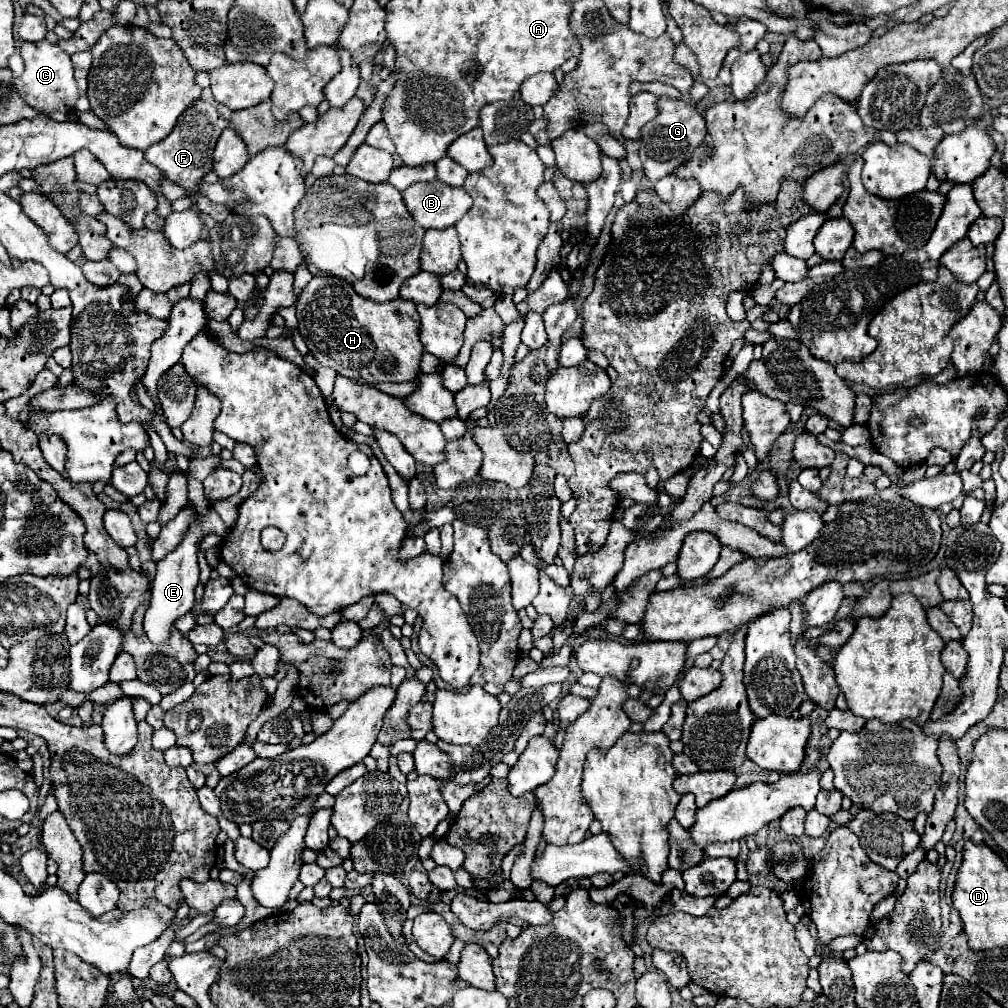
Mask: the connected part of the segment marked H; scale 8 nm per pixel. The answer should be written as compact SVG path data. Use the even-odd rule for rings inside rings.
M312 277L312 281L302 289L296 301L298 313L298 333L308 345L310 353L326 367L332 367L338 375L348 379L364 379L366 383L404 383L412 381L420 373L422 343L418 337L418 311L408 299L394 299L376 303L372 299L360 297L352 285L340 281L338 277Z

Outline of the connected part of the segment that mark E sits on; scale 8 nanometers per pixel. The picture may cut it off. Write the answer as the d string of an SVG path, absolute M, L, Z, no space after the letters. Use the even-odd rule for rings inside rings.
M208 509L206 515L196 515L192 519L182 543L158 563L158 571L152 581L152 605L146 609L146 615L144 615L144 633L148 635L148 639L152 643L164 643L170 635L172 623L192 609L194 589L198 585L198 575L200 575L196 549L198 549L200 541L212 533L224 537L228 533L228 525L220 519L220 515L214 509Z

